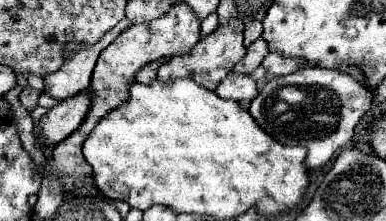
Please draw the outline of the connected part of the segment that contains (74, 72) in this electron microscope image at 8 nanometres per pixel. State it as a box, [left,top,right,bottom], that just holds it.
[45,21,128,100]

